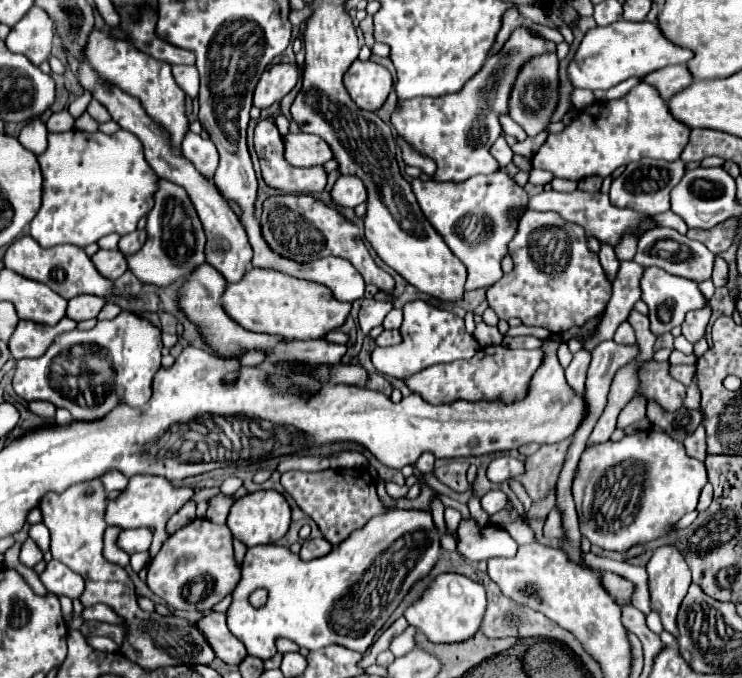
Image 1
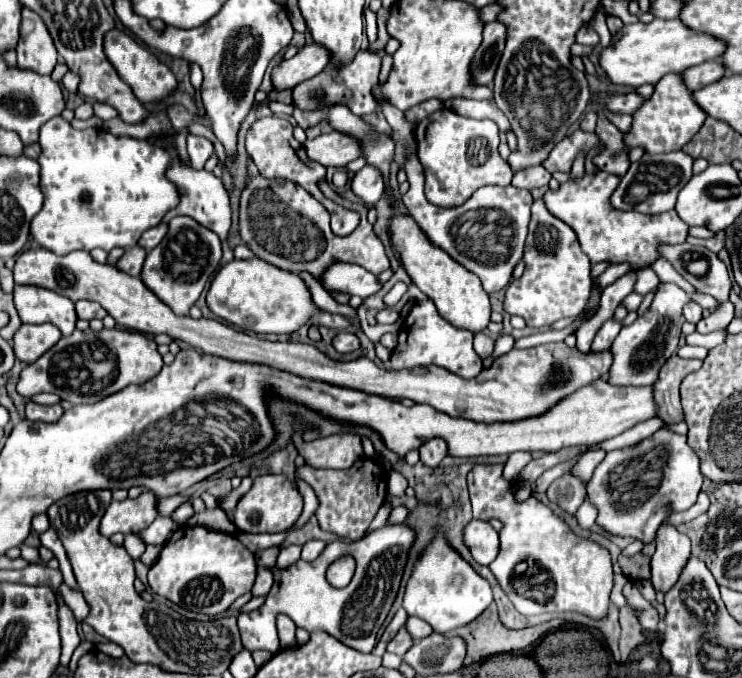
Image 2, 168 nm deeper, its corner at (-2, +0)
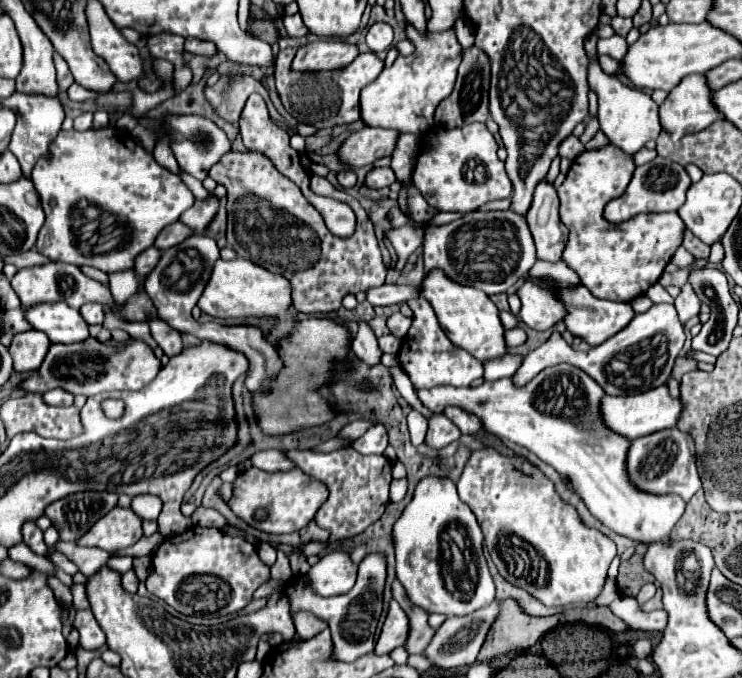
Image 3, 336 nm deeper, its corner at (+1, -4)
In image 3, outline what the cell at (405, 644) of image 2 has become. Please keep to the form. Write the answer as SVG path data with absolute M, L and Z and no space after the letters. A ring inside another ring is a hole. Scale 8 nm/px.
M395 579L393 583L393 597L397 599L397 603L401 605L401 609L407 613L409 617L409 637L407 641L403 643L405 651L409 655L415 655L415 653L421 653L425 643L429 643L431 635L435 633L429 625L427 625L427 613L423 609L417 609L411 605L411 601L405 597L405 591L401 589L401 583Z

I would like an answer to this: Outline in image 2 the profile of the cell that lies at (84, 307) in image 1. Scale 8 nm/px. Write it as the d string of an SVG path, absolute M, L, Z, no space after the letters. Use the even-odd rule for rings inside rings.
M78 301L76 303L76 313L78 319L104 319L108 313L94 301Z

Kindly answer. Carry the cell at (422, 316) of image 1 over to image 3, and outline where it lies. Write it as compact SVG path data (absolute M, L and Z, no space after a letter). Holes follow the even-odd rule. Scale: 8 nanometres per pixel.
M423 297L407 301L409 307L413 309L413 325L409 327L407 339L401 343L399 351L399 361L403 371L409 375L411 383L417 389L423 387L433 387L433 385L457 385L457 387L469 387L475 381L483 377L483 363L465 353L465 349L455 347L443 329L439 327L439 321L435 317L435 311L429 301ZM413 335L413 337L411 337Z

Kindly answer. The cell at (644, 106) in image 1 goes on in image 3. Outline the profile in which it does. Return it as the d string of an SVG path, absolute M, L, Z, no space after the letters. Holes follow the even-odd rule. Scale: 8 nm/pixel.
M703 75L683 77L669 91L667 99L659 107L659 121L661 127L671 135L671 139L681 139L685 135L699 133L713 121L721 119L721 113L713 109L709 97L711 91Z

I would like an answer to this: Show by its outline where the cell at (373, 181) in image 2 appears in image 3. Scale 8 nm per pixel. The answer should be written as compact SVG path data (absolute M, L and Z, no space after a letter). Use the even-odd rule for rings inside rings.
M375 167L367 173L363 185L369 189L383 189L389 187L393 181L395 181L395 173L391 167Z

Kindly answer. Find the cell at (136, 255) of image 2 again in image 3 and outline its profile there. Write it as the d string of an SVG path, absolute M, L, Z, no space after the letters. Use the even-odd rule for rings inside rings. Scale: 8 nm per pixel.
M149 247L143 253L139 253L137 259L135 259L135 265L133 265L135 275L137 277L145 277L153 269L153 265L157 263L157 257L161 257L161 251L155 249L155 247Z

